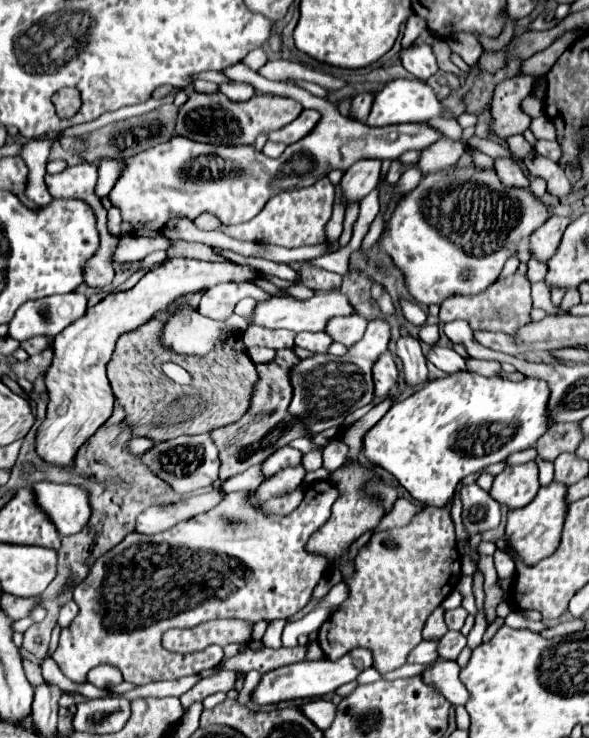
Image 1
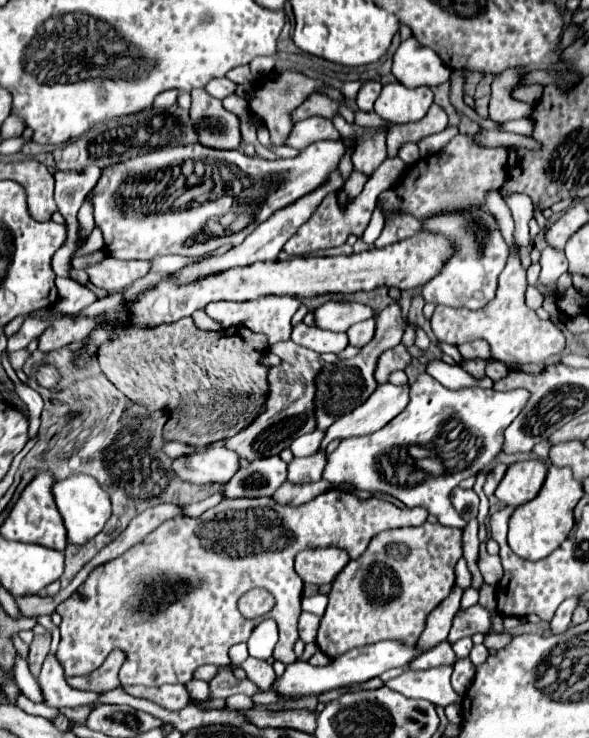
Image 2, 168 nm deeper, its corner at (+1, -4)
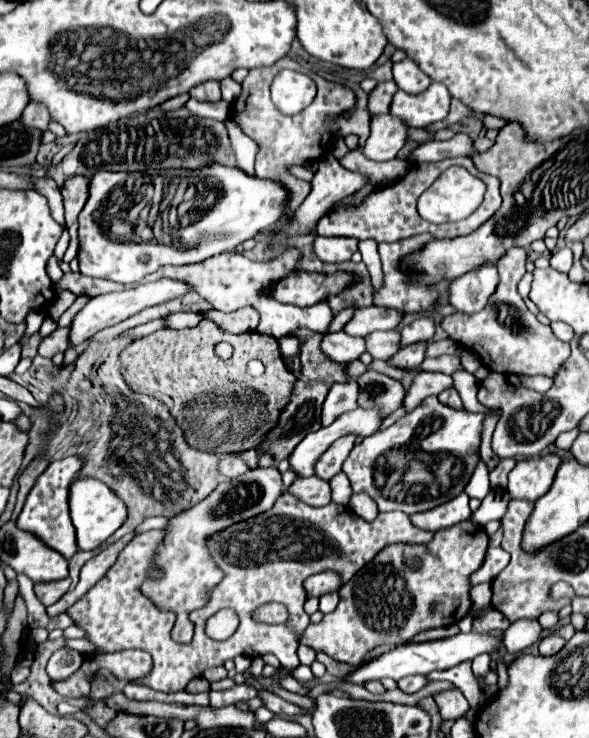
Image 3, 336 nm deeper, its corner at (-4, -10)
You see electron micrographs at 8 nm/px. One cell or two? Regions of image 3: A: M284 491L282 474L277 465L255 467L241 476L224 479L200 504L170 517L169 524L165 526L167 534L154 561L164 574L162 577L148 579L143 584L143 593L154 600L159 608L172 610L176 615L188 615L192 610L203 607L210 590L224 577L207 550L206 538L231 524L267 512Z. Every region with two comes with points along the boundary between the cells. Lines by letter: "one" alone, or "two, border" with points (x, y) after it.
A: one

